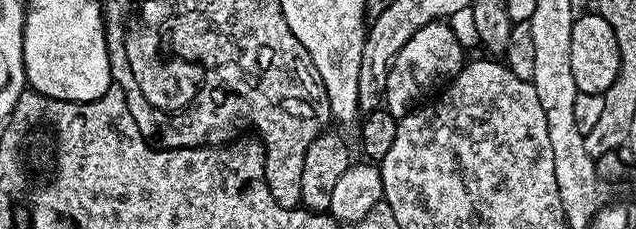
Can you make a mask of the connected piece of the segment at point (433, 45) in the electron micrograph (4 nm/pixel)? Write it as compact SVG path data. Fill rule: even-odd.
M440 20L417 28L417 32L413 32L413 36L409 36L409 40L401 48L401 52L397 52L397 56L389 68L385 95L385 108L397 120L410 114L440 88L446 87L451 79L457 77L463 70L465 48L463 52L463 46L459 43L458 36L447 26L450 25L446 21Z

